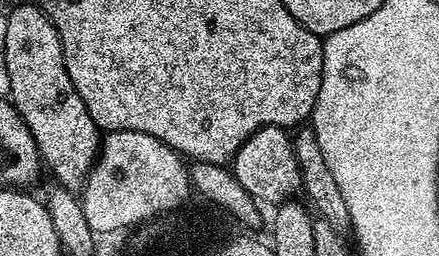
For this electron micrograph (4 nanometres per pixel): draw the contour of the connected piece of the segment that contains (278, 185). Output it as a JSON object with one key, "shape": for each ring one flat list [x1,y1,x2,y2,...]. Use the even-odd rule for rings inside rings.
{"shape":[[267,126,251,134,233,155,231,171,239,186,243,186,243,190,247,190,247,194,251,194,262,205,280,206,302,191,299,162,295,158,293,142,290,133,283,128]]}

